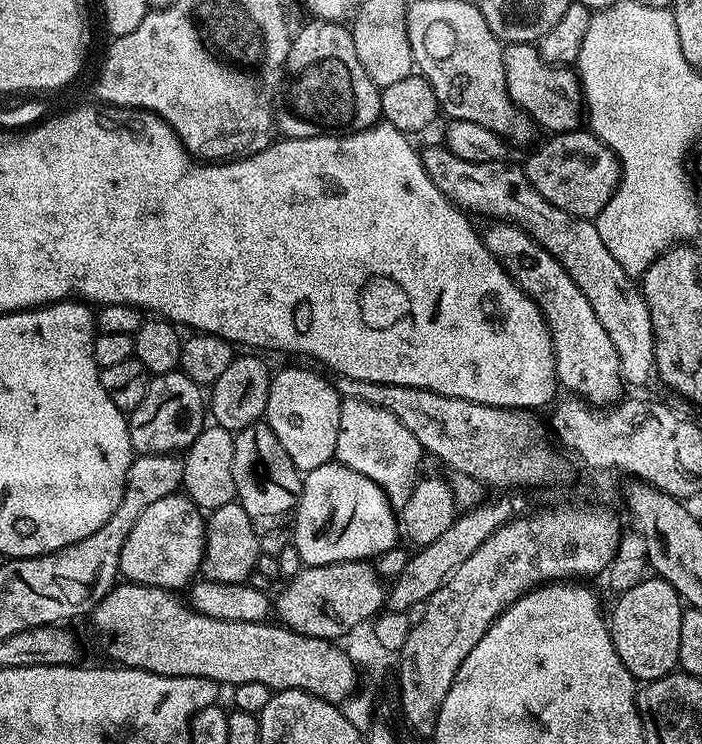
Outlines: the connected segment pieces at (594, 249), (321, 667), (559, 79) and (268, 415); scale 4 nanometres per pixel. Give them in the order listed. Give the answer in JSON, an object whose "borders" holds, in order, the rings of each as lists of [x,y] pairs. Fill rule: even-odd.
{"borders":[[[[447,147],[428,148],[422,152],[422,161],[430,182],[442,192],[451,204],[465,213],[478,212],[484,218],[506,220],[516,224],[523,232],[534,237],[551,256],[574,278],[578,290],[586,294],[586,302],[594,306],[598,322],[618,352],[620,374],[625,385],[648,384],[656,376],[656,339],[652,319],[643,291],[637,281],[614,262],[610,250],[598,238],[598,230],[591,219],[572,216],[566,210],[558,210],[532,186],[519,163],[508,164],[504,160],[494,162],[466,162]]],[[[120,582],[97,602],[90,613],[92,628],[100,635],[109,661],[125,668],[137,668],[163,676],[197,676],[210,678],[217,685],[235,686],[242,682],[262,682],[276,692],[293,688],[329,700],[337,706],[357,691],[358,668],[346,656],[336,642],[303,636],[279,623],[258,621],[222,621],[207,617],[192,608],[191,603],[179,600],[175,591],[167,588],[151,588],[145,584]]],[[[509,44],[503,53],[508,94],[532,123],[543,131],[545,128],[548,134],[577,131],[582,124],[582,96],[577,77],[567,67],[543,63],[539,51],[532,44]]],[[[284,368],[273,375],[263,419],[270,430],[274,430],[274,438],[282,442],[282,450],[290,454],[290,462],[294,462],[302,474],[323,464],[333,463],[338,442],[341,399],[335,383],[323,380],[318,373],[308,368]]]]}

